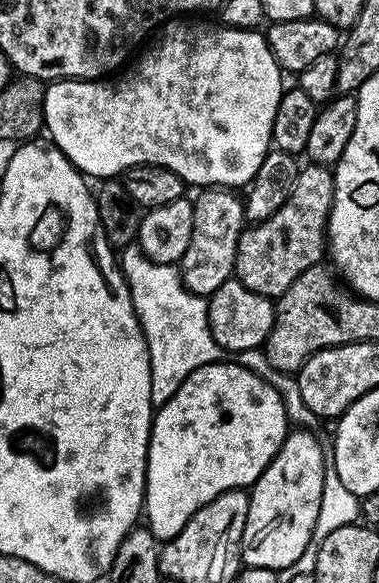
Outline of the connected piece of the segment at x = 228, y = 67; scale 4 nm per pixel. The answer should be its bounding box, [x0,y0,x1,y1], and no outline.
[44,17,284,189]

